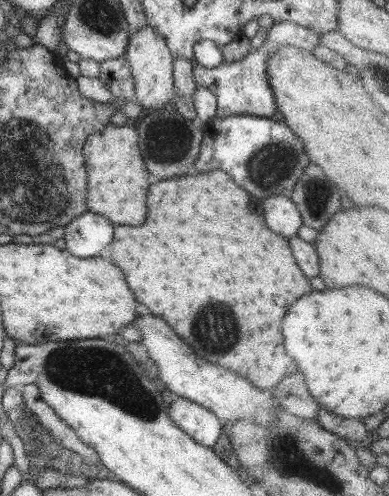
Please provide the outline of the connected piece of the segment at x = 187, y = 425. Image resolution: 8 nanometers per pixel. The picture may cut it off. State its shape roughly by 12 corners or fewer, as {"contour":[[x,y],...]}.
{"contour":[[185,397],[167,411],[202,446],[224,433],[221,419]]}

